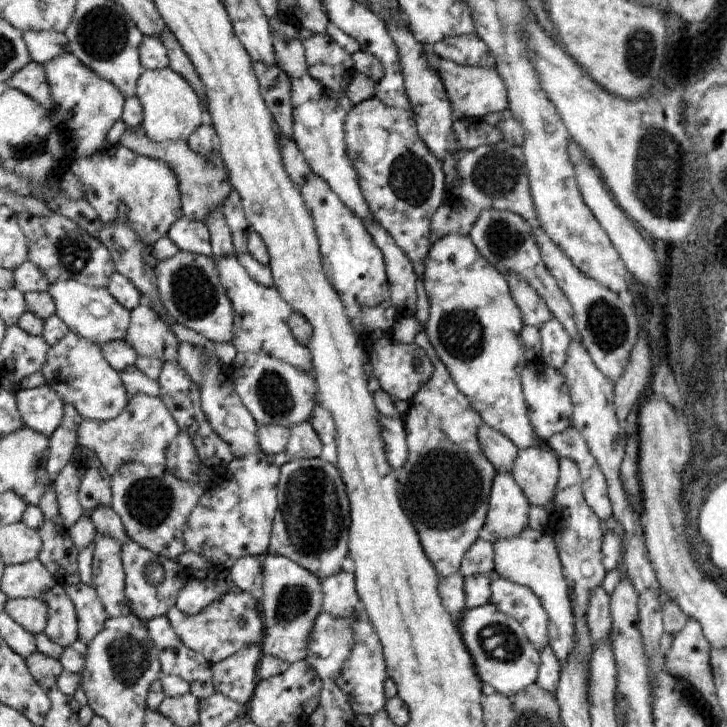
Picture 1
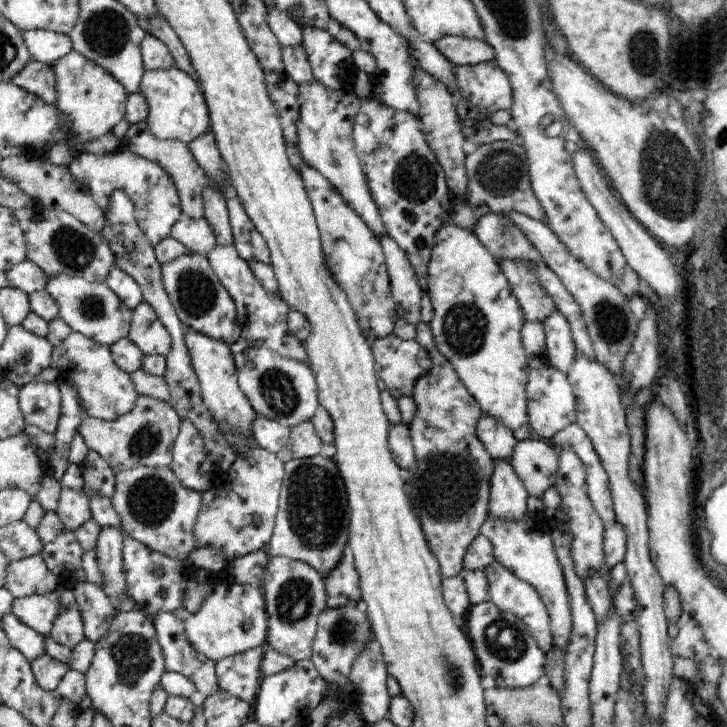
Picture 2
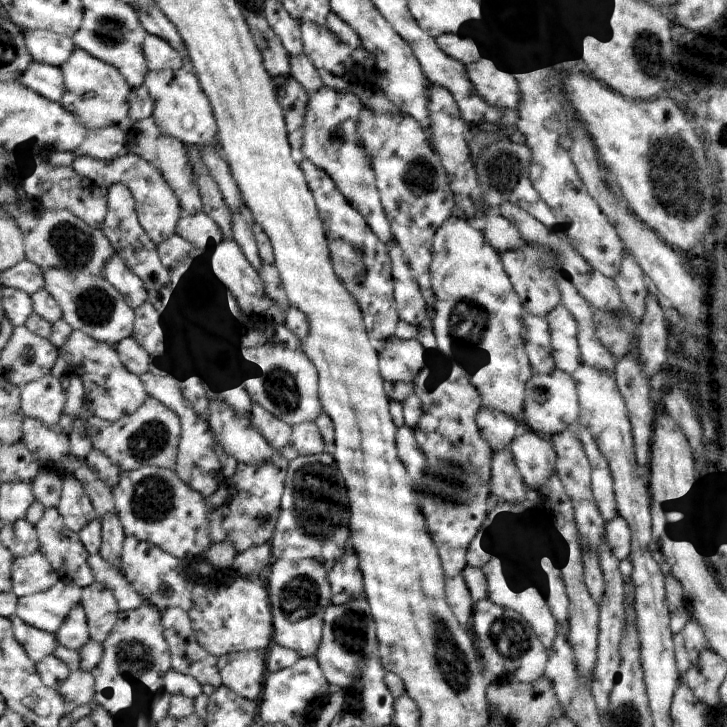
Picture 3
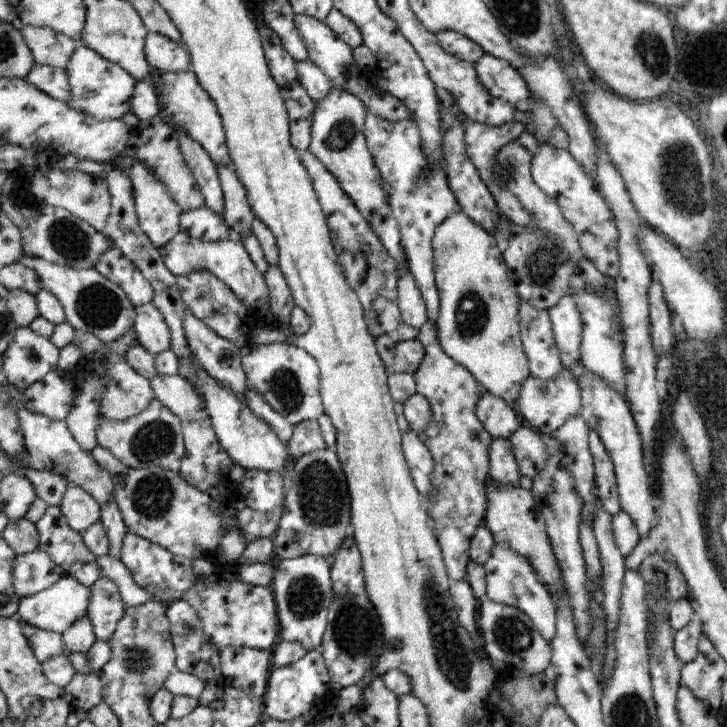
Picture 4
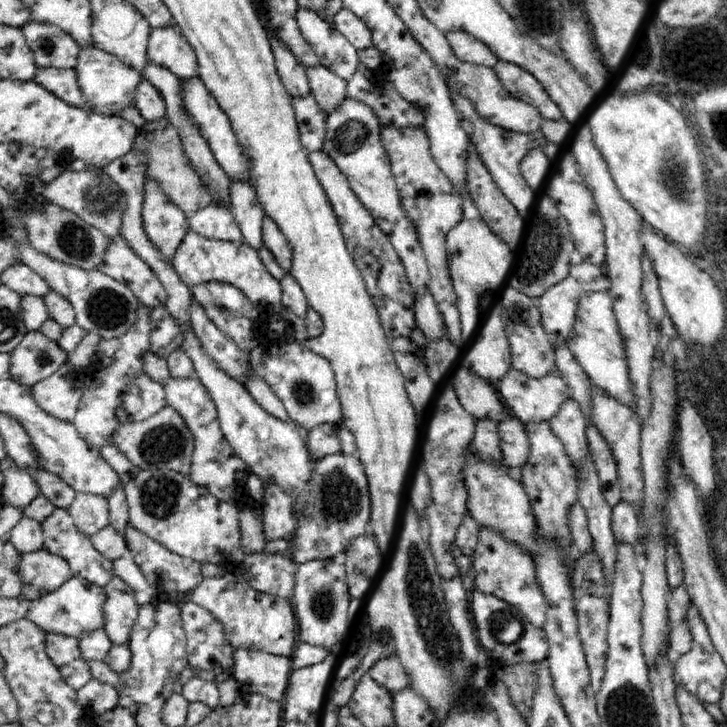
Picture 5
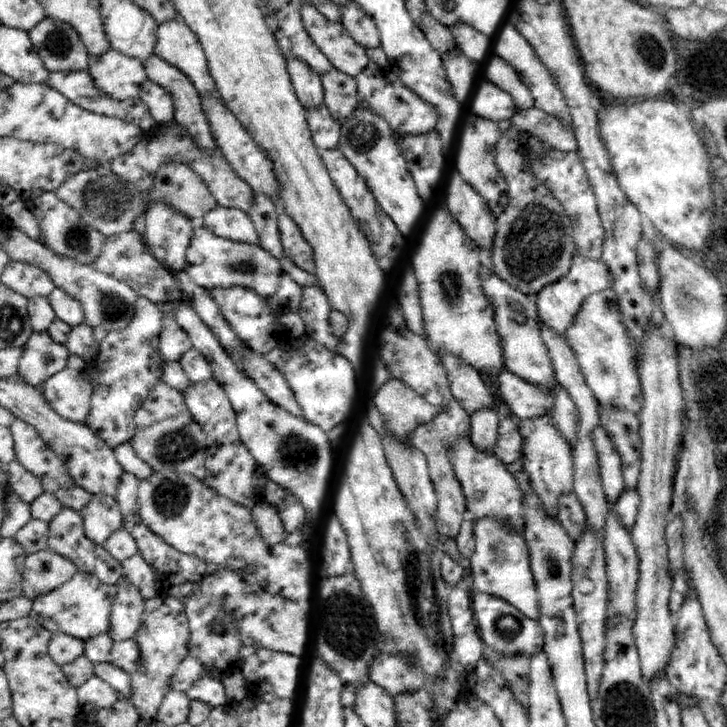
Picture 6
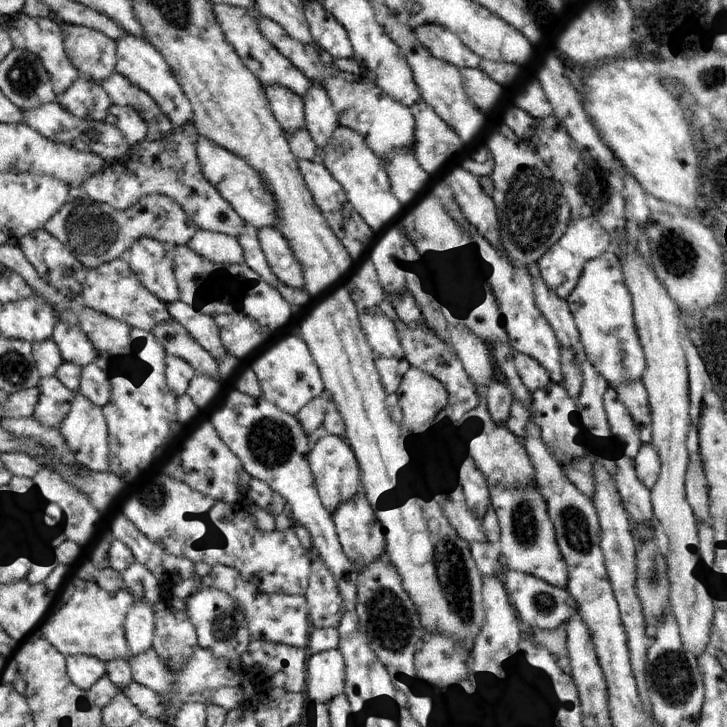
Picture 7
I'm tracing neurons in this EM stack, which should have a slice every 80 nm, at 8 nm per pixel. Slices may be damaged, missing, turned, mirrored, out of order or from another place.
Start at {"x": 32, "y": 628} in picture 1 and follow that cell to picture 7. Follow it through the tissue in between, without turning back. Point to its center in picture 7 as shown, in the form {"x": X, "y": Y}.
{"x": 93, "y": 624}

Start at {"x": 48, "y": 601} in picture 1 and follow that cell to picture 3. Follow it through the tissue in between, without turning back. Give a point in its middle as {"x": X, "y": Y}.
{"x": 75, "y": 633}

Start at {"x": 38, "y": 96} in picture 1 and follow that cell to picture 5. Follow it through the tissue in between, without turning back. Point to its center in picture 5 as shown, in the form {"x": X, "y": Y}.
{"x": 64, "y": 83}

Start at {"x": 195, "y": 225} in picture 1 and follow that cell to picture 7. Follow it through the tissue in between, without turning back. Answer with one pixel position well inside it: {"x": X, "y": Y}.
{"x": 222, "y": 249}

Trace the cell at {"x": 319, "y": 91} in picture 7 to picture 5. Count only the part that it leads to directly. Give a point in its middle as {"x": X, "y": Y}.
{"x": 327, "y": 89}

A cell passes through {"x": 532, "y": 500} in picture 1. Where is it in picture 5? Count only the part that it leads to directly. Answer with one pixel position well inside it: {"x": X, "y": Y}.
{"x": 514, "y": 441}

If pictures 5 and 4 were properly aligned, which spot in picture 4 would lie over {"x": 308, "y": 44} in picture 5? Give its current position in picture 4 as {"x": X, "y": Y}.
{"x": 304, "y": 42}

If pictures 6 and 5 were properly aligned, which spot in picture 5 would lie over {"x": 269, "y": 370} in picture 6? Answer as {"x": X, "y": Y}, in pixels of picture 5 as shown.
{"x": 255, "y": 368}

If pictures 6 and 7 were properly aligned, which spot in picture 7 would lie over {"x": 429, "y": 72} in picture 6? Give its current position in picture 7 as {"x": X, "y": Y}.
{"x": 399, "y": 79}

